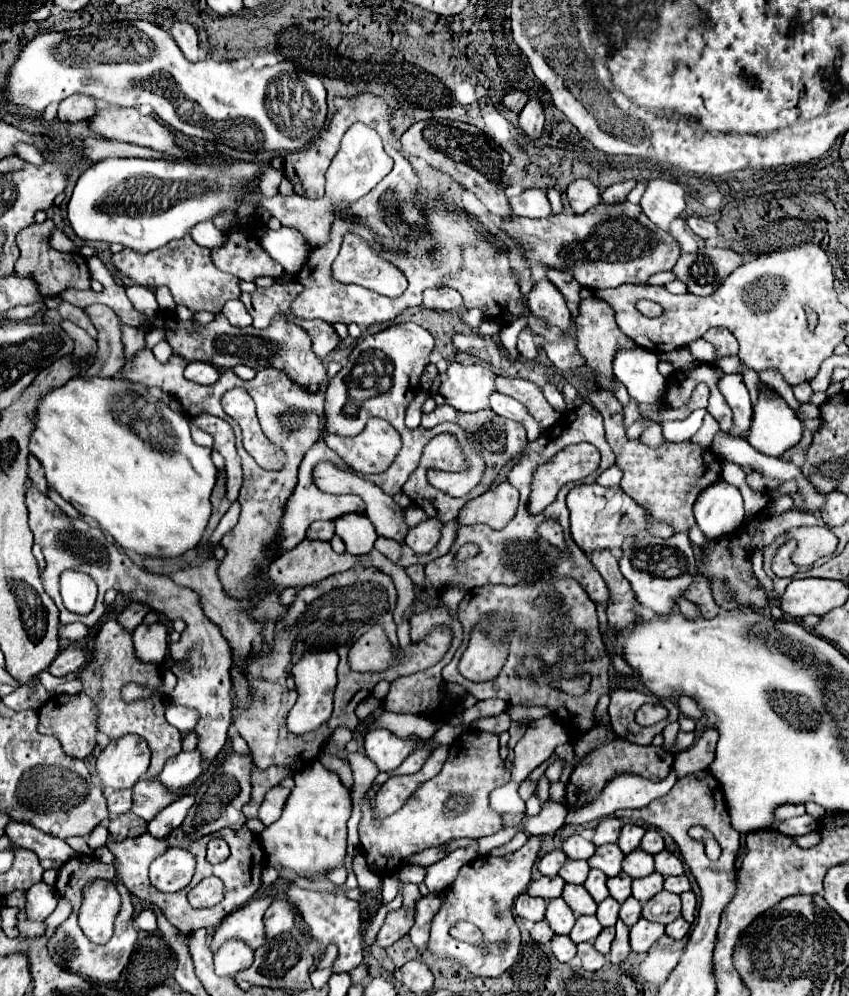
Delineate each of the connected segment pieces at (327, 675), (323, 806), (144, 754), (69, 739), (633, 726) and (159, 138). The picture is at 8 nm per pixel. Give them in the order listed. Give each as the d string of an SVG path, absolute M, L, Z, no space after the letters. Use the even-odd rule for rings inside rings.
M302 651L300 659L292 665L290 673L296 683L298 699L294 707L288 713L288 729L292 733L308 733L318 729L322 723L326 723L332 715L332 697L336 687L336 667L338 667L338 655L336 651Z
M320 761L312 763L304 771L294 775L296 787L292 789L282 817L264 827L260 833L260 845L268 855L270 865L280 865L292 869L294 873L314 879L340 867L346 857L346 821L352 813L350 789L346 789L340 777L322 767Z
M136 735L114 739L96 759L96 771L104 787L132 789L150 765L148 743Z
M78 693L78 695L54 695L50 697L38 711L40 723L38 723L38 731L42 731L42 735L52 735L60 741L64 753L78 757L78 759L86 759L92 749L96 747L96 713L92 711L92 699L86 693Z
M616 689L610 697L610 709L608 711L610 711L612 729L618 737L622 737L630 743L650 745L652 737L664 729L668 719L664 719L656 725L650 725L650 727L642 727L636 723L634 713L644 703L662 703L670 711L670 721L676 721L680 715L680 711L672 699L660 699L652 693L638 693L638 689Z
M100 109L96 117L90 119L90 129L106 139L128 141L172 157L184 157L182 149L174 143L174 135L156 119L150 115L140 115L136 109L122 109L114 113Z

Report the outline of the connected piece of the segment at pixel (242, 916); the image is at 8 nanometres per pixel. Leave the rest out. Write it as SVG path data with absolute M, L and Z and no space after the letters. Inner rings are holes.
M260 897L250 901L246 907L236 909L234 913L228 915L212 935L210 951L216 953L220 943L228 939L240 939L248 943L248 947L258 949L266 939L264 939L264 913L270 907L272 899L270 897Z

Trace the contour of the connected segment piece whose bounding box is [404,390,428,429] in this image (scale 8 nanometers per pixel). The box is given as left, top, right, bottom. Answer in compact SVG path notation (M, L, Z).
M420 390L420 393L414 397L414 401L410 403L410 407L406 409L406 421L404 421L404 425L406 425L408 429L416 429L416 427L420 427L420 415L422 415L420 405L424 403L426 397L428 397L428 393Z

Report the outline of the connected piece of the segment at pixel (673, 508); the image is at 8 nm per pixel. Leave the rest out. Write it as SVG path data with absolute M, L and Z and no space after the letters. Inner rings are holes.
M594 391L594 393L580 393L584 401L592 403L604 417L606 425L606 439L616 455L616 465L624 471L620 487L636 501L640 503L656 521L662 521L666 525L674 527L674 533L686 531L694 525L692 505L700 491L704 487L710 487L712 483L720 481L720 459L706 447L700 447L692 441L684 443L662 443L660 447L648 447L640 443L638 439L630 441L626 437L626 429L622 427L622 405L618 399L608 391Z

